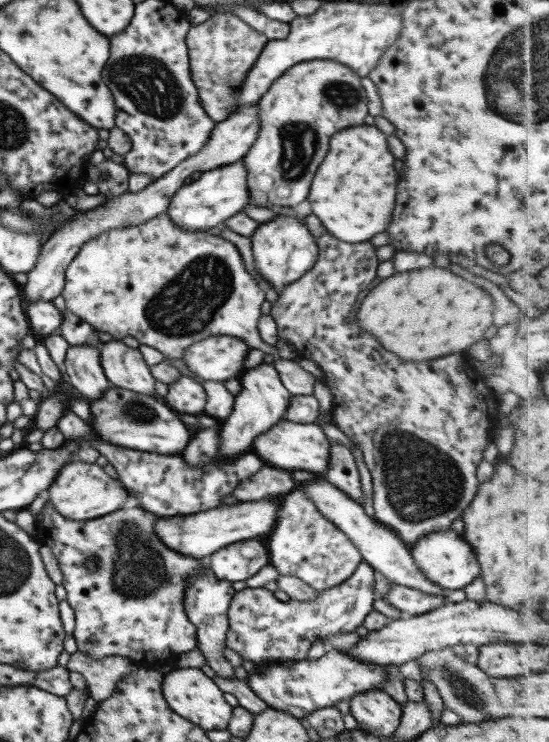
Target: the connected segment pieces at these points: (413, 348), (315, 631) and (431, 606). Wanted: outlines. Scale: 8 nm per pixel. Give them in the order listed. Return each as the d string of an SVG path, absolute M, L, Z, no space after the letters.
M427 266L421 270L397 272L374 284L357 307L355 319L385 350L405 361L424 361L465 350L482 338L483 332L492 325L491 296L449 270Z
M361 560L347 581L317 592L313 601L291 599L289 602L279 602L263 587L244 588L235 592L227 607L225 648L237 653L242 660L250 660L256 667L306 659L313 640L326 643L325 636L353 632L363 624L375 600L373 576L374 570Z
M393 583L393 588L387 590L387 594L383 596L383 600L406 616L427 614L431 610L435 610L435 608L439 608L439 606L445 604L445 598L425 594L419 590L395 583Z

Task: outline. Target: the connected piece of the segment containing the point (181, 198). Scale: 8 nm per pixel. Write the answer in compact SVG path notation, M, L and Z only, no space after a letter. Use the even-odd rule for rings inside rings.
M241 160L200 173L189 184L181 185L181 188L175 191L165 213L180 228L179 230L209 231L250 204L245 177L247 170Z

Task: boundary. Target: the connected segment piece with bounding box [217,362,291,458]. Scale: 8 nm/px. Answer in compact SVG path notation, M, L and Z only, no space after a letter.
M263 362L253 368L244 369L237 379L239 386L243 388L240 388L239 393L234 396L233 410L221 424L223 432L219 432L219 448L217 448L219 458L233 458L237 454L247 452L253 436L271 428L281 419L291 398L290 392L281 385L277 371L271 363Z

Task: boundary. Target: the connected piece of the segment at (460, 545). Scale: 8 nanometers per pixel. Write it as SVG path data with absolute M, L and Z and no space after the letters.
M451 530L423 535L408 547L409 554L423 573L423 577L445 592L462 590L469 582L473 582L477 576L480 576L479 566L475 562L475 554L471 546L467 546Z

